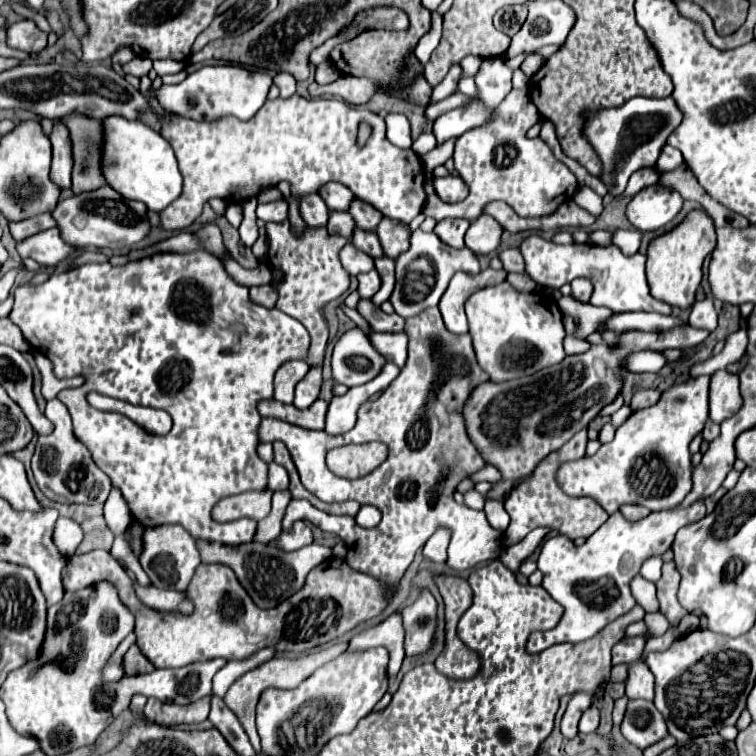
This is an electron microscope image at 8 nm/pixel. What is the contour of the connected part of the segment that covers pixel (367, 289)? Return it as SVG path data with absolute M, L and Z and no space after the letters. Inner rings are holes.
M377 270L359 274L357 280L359 280L359 294L361 294L361 298L371 298L379 290L379 286L381 286Z

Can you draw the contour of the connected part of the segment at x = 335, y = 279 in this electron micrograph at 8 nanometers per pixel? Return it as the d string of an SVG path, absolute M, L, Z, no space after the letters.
M267 222L267 240L269 240L269 264L271 270L283 272L279 282L273 282L279 298L275 308L299 320L311 334L311 346L305 356L305 362L315 368L323 366L323 354L329 340L329 322L325 318L325 306L337 300L349 288L349 274L343 270L337 254L347 244L345 238L331 236L327 230L309 228L301 238L291 232L289 222Z

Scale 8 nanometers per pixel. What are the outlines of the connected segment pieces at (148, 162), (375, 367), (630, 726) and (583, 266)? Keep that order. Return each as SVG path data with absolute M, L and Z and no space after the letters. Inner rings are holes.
M105 118L105 178L109 178L109 186L121 196L129 200L141 200L157 214L177 200L183 190L183 174L177 168L177 158L171 144L151 126L145 126L143 122L129 122L127 118Z
M353 328L347 330L335 344L331 364L335 382L351 388L375 378L381 372L385 358L375 350L361 328Z
M629 700L621 732L631 744L635 744L641 750L669 736L665 718L653 706L653 702L649 704L645 700Z
M529 236L521 244L521 254L525 258L525 274L531 276L539 286L545 288L561 288L573 278L589 278L593 282L593 306L607 306L611 312L659 312L669 316L671 306L665 302L657 302L649 294L649 286L645 280L645 256L625 256L617 246L597 246L597 244L569 244L559 246L541 236Z

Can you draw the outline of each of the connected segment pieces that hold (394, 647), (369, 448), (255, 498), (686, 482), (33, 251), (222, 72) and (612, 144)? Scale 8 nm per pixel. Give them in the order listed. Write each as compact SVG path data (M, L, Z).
M393 614L387 620L383 620L381 624L361 632L357 638L353 638L349 642L349 650L369 650L375 646L385 646L391 650L391 660L389 660L389 678L395 676L401 668L403 662L403 622L401 622L401 614Z
M383 442L350 444L343 447L343 453L327 453L326 464L337 476L363 478L371 474L379 464L383 464L387 460L387 454L389 450Z
M249 492L233 498L223 498L213 508L213 518L219 522L239 520L239 518L253 518L259 522L267 518L269 512L271 512L271 494Z
M711 376L689 378L679 386L665 390L657 404L633 412L617 428L615 440L609 444L603 444L595 456L585 456L577 462L567 462L559 468L557 480L561 488L571 496L595 498L609 514L617 512L623 504L641 504L653 512L679 506L693 488L693 480L691 480L693 464L691 464L689 442L697 434L701 434L701 430L705 428L705 422L709 420L709 382L711 382Z
M57 228L45 230L41 234L35 234L33 238L27 238L25 242L19 242L17 250L21 258L33 258L47 268L57 266L75 252L75 248L61 238L61 230Z
M237 64L208 65L189 74L181 84L161 86L157 92L161 104L167 112L191 118L197 122L211 122L225 116L235 116L239 120L249 120L267 100L267 92L273 80L265 72L249 72Z
M631 98L625 106L617 110L601 110L597 116L587 120L585 136L595 146L597 154L601 156L605 176L601 180L609 188L609 194L621 196L627 188L631 170L629 170L629 148L637 148L637 144L665 144L669 134L681 124L683 112L673 100L669 98Z

